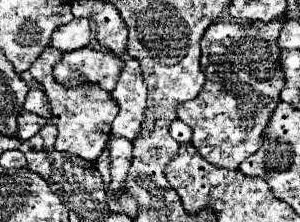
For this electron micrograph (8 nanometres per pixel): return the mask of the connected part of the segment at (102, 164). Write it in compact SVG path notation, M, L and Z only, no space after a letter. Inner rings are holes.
M108 145L104 147L102 155L94 161L94 167L100 171L100 175L102 175L102 179L104 179L104 185L110 185L112 175L110 175L110 149L108 149Z

